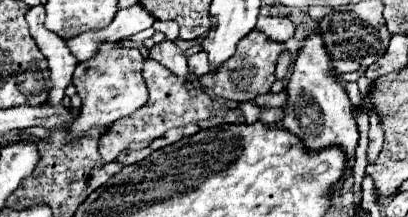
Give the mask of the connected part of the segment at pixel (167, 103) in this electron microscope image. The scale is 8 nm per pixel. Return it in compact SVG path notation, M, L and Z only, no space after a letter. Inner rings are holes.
M148 58L144 62L144 80L150 90L150 100L140 110L136 110L136 114L116 120L110 126L108 134L104 134L100 138L100 156L104 162L116 160L116 156L124 150L140 150L140 148L150 146L156 138L160 138L170 128L210 118L212 98L202 88L196 88L192 84L188 90L188 82L184 78L176 76L174 72L170 72L168 68L164 68L162 64Z

